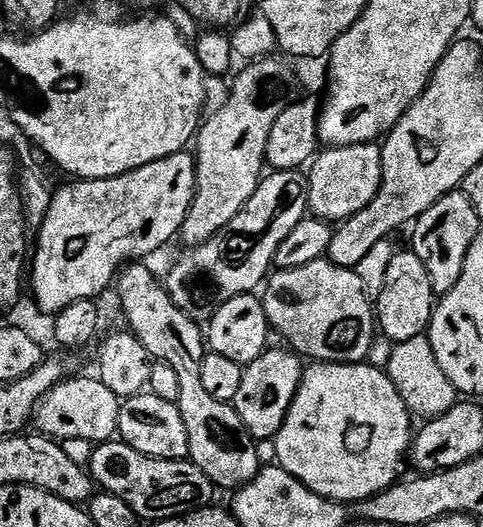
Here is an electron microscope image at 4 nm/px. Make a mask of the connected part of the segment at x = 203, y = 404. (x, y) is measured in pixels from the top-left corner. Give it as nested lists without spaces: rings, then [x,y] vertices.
[[[130,264],[117,275],[115,291],[121,297],[121,310],[129,321],[128,329],[147,348],[149,357],[165,362],[179,376],[179,400],[176,402],[187,424],[188,461],[194,462],[213,482],[228,492],[246,486],[255,477],[262,463],[257,455],[257,442],[243,424],[237,407],[215,400],[203,388],[203,360],[207,353],[207,338],[202,327],[188,318],[171,300],[162,279],[156,278],[145,264]]]

